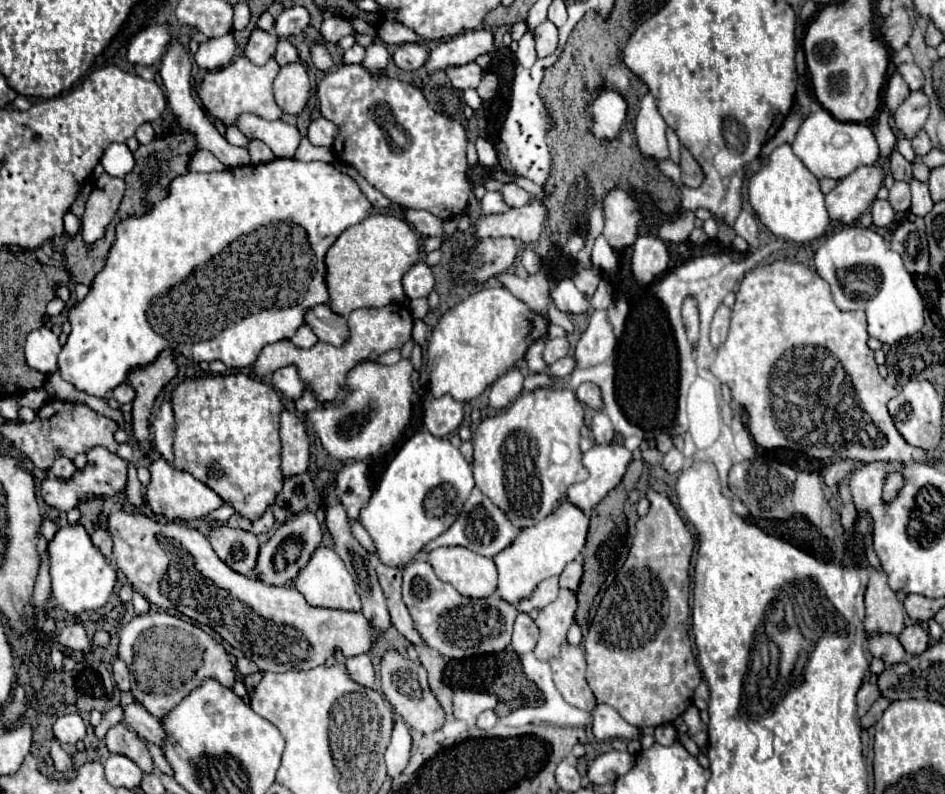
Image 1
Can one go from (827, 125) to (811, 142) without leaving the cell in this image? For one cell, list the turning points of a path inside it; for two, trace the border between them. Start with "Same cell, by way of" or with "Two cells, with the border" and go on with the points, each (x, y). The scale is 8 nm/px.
Same cell, by way of (818, 136)

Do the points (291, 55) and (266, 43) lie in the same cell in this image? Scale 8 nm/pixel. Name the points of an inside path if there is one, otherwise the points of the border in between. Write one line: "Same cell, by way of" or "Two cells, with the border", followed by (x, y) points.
Two cells, with the border (274, 57), (277, 49), (277, 44), (279, 43), (280, 39)

